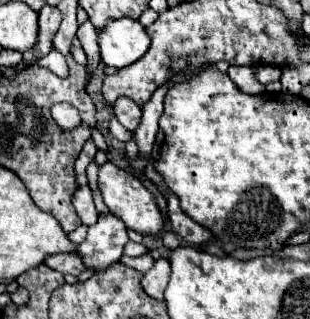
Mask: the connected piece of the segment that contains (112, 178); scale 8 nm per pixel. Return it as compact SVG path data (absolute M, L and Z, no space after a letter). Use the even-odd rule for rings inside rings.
M106 162L98 168L98 188L100 188L100 194L102 194L102 200L104 204L110 208L110 212L114 216L118 216L126 228L132 228L140 234L158 234L164 226L164 220L162 220L162 214L156 206L156 200L154 196L142 186L142 182L128 174L126 170L118 168L116 164L112 162Z

